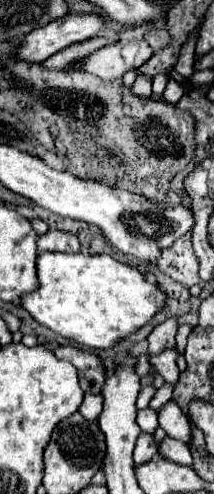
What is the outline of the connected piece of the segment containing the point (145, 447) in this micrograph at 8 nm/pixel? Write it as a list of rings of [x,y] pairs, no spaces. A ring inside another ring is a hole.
[[[142,432],[138,442],[136,442],[136,448],[134,448],[134,464],[146,464],[150,462],[154,456],[158,454],[156,446],[152,446],[152,434],[146,434]]]

